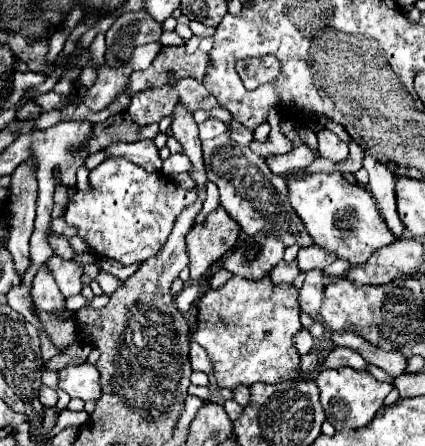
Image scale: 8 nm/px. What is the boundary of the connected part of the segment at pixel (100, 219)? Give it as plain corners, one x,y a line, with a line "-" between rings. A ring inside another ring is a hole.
106,158
90,170
92,192
76,192
66,208
64,220
78,230
78,236
100,258
114,258
124,266
158,254
174,228
180,212
198,200
198,188
180,188
162,172
146,172
126,158

